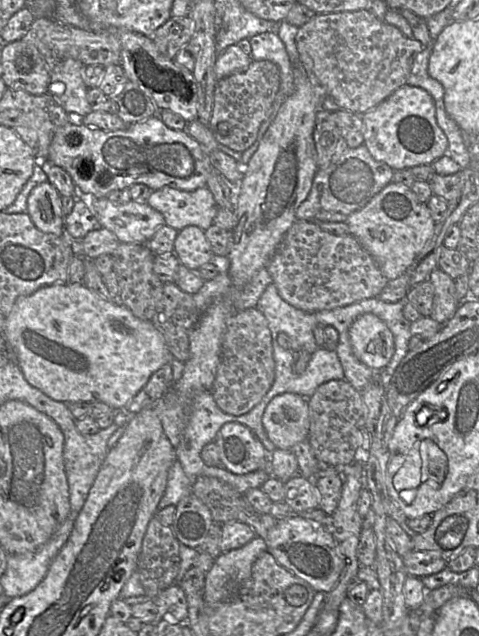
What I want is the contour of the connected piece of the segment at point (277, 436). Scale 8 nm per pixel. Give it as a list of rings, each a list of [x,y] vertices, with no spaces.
[[[296,393],[275,396],[265,408],[262,423],[277,449],[291,450],[295,444],[308,438],[308,399]]]

